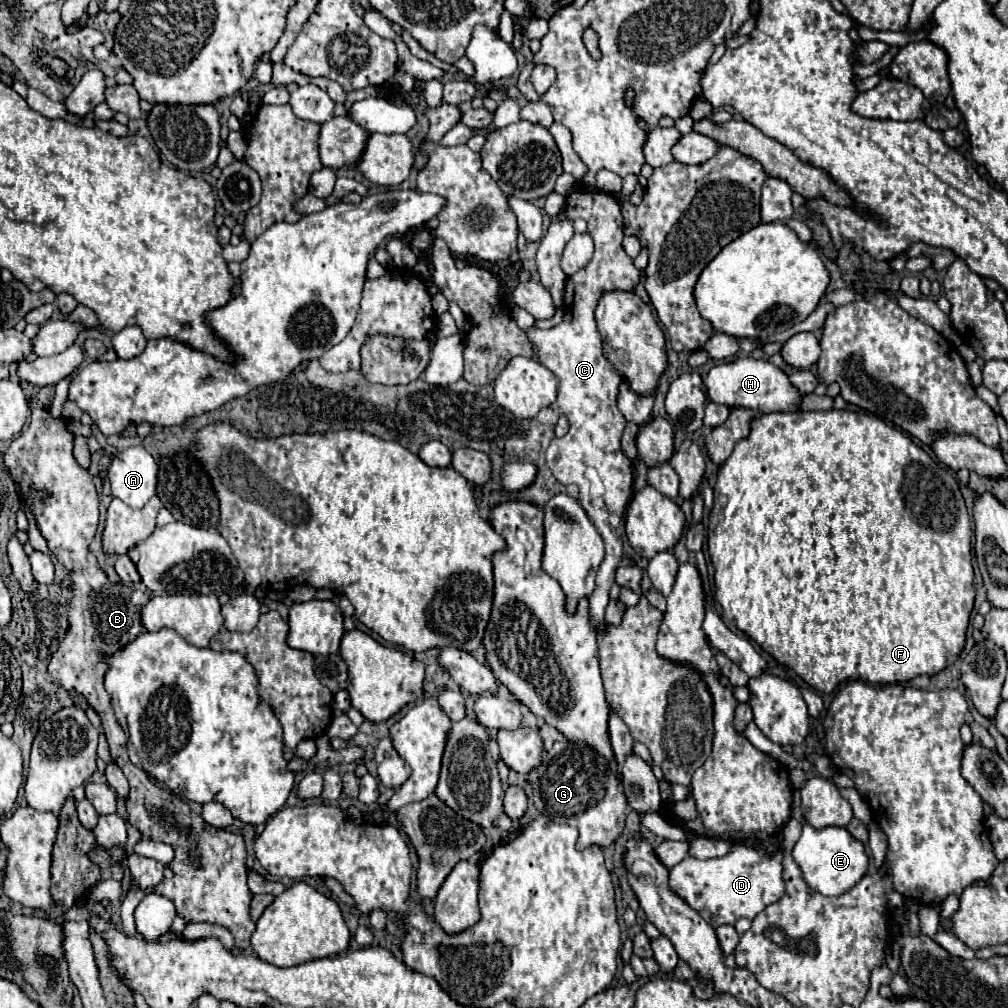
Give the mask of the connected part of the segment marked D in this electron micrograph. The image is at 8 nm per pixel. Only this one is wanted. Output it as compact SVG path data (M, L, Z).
M736 844L722 858L684 858L670 870L670 888L678 892L700 916L712 926L734 924L738 918L754 918L768 904L778 902L784 896L784 850L776 850L772 856L760 854L754 848Z

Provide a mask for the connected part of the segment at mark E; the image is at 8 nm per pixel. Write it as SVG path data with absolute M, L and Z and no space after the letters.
M804 824L802 836L796 842L792 856L796 860L796 864L802 868L804 872L804 880L818 892L822 892L824 896L840 896L844 892L848 892L854 884L858 884L864 874L868 872L868 854L866 854L866 846L852 838L852 834L848 834L846 828L840 826L828 826L824 830L814 830L812 826Z

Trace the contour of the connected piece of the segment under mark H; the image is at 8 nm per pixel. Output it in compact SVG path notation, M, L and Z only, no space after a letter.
M738 358L734 362L716 364L704 378L704 384L712 402L726 406L744 406L758 410L762 414L796 412L796 398L800 398L796 386L788 382L786 372L782 372L768 360L756 360L756 358Z

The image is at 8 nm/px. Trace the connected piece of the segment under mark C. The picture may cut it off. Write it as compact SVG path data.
M576 182L566 196L564 210L552 216L550 222L578 216L588 222L588 232L594 240L594 256L586 268L566 280L562 322L550 330L532 326L526 334L534 346L536 360L552 370L556 378L560 378L558 396L550 408L556 414L564 414L570 424L566 436L550 442L546 450L546 464L558 482L578 486L580 504L604 540L606 554L596 572L596 590L590 594L590 618L594 628L600 632L604 628L608 590L614 584L614 570L620 566L622 556L624 512L632 498L632 462L620 448L626 418L616 408L616 398L622 378L602 354L602 338L596 328L594 310L604 292L634 290L640 282L640 270L622 248L624 218L620 212L620 202L614 194L590 190L586 184Z

